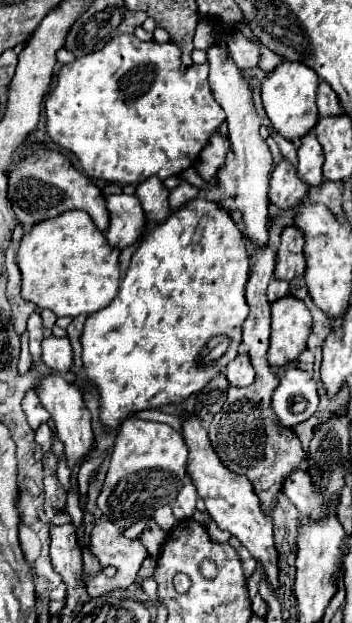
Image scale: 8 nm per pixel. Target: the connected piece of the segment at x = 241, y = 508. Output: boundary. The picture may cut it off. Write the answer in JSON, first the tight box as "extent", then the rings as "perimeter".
{"extent":[181,415,279,589],"perimeter":[[[185,415],[181,431],[183,431],[183,439],[189,447],[187,473],[193,481],[193,485],[197,487],[197,495],[205,501],[207,513],[221,529],[235,535],[241,541],[241,545],[247,547],[247,551],[265,567],[269,585],[273,589],[277,589],[279,587],[279,583],[277,583],[279,567],[277,567],[277,551],[273,545],[273,525],[271,525],[271,517],[267,517],[267,515],[263,517],[263,511],[259,507],[259,499],[253,491],[253,485],[249,483],[247,477],[235,475],[227,467],[223,467],[217,453],[211,449],[207,429],[203,427],[203,423],[197,415]]]}

